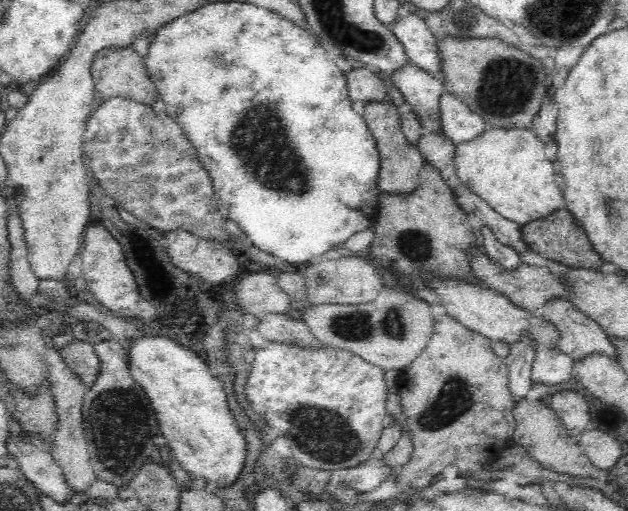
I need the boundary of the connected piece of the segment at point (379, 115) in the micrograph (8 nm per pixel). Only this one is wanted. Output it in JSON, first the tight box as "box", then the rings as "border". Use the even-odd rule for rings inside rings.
{"box":[364,99,424,195],"border":[[[389,99],[386,102],[370,102],[364,106],[364,122],[375,139],[375,147],[379,151],[379,176],[376,181],[380,193],[403,195],[413,192],[420,181],[420,172],[424,165],[419,149],[407,140],[401,130],[401,121],[396,106]]]}

